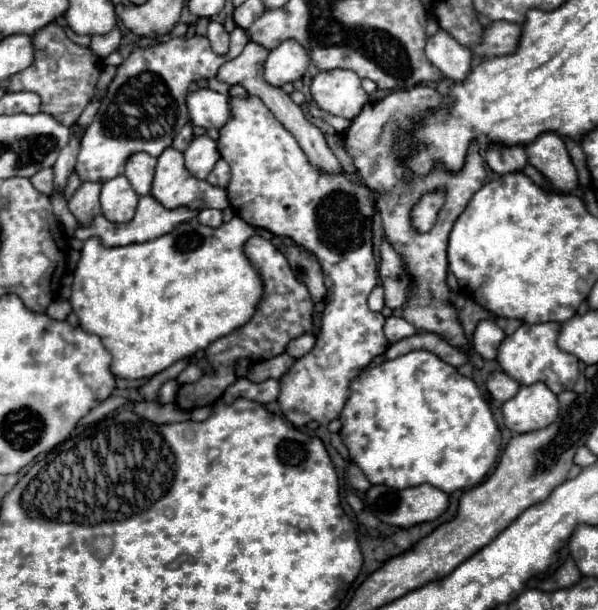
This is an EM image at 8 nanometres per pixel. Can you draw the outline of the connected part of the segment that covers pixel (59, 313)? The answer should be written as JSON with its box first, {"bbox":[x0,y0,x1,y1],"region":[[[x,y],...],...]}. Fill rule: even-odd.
{"bbox":[46,299,72,321],"region":[[[56,299],[56,301],[50,303],[50,307],[48,307],[46,313],[48,313],[52,319],[62,321],[62,319],[68,317],[70,311],[72,311],[72,307],[70,307],[70,301],[68,301],[68,299]]]}

